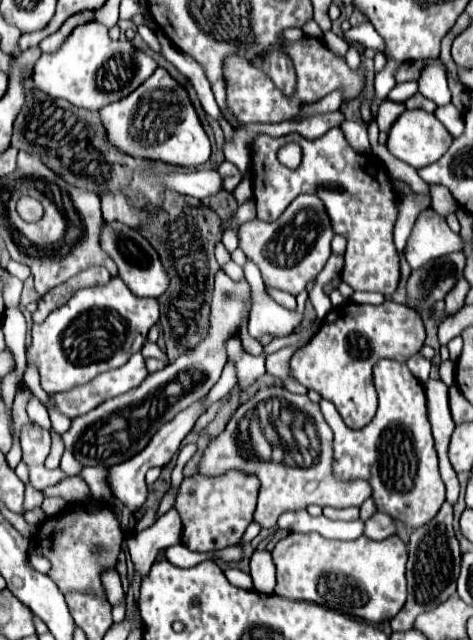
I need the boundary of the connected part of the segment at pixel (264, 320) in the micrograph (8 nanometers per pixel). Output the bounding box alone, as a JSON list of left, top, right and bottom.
[244,263,308,339]

